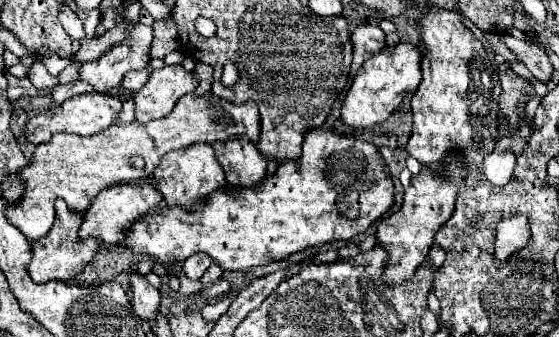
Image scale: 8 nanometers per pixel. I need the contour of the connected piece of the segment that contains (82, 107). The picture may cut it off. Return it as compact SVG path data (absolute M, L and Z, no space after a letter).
M80 94L76 98L70 98L61 105L53 105L40 112L38 116L34 116L28 124L26 124L26 138L34 144L42 144L48 142L52 134L58 132L72 132L72 134L82 134L82 136L92 136L98 132L108 130L112 124L116 124L116 118L122 110L122 102L120 98L112 96L112 94Z

